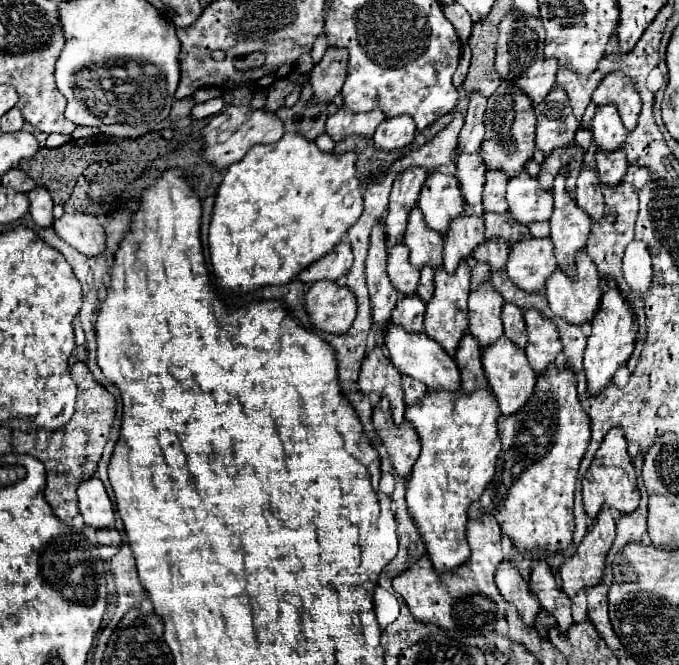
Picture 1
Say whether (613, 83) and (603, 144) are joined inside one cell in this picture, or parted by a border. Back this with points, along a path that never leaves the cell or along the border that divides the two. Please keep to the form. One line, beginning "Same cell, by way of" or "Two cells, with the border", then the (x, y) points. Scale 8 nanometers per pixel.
Two cells, with the border (597, 107), (607, 103), (614, 104), (618, 109), (626, 130), (629, 131)

